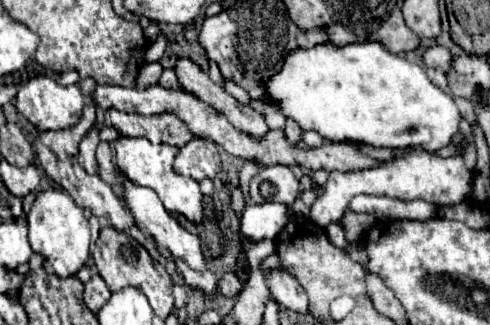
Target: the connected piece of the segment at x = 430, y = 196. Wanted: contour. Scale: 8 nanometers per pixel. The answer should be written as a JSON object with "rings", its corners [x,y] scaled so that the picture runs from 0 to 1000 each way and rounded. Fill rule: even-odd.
{"rings":[[[841,455],[837,468],[808,480],[800,492],[788,492],[767,517],[678,529],[661,572],[661,597],[653,597],[653,609],[637,628],[633,677],[645,683],[653,702],[665,702],[673,683],[694,683],[714,615],[731,597],[792,603],[812,615],[865,615],[886,634],[927,634],[947,622],[959,628],[963,572],[967,572],[967,529],[951,517],[947,486],[939,474],[918,486],[898,486],[890,474],[869,468],[865,455]]]}

